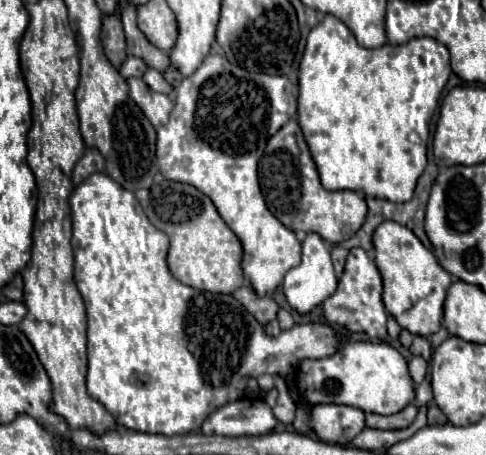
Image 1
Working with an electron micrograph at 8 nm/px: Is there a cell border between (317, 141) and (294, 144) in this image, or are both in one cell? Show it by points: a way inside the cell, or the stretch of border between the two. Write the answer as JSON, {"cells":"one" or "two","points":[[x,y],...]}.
{"cells":"two","points":[[296,117],[310,154],[316,163],[323,187],[329,191],[353,190],[358,192]]}

